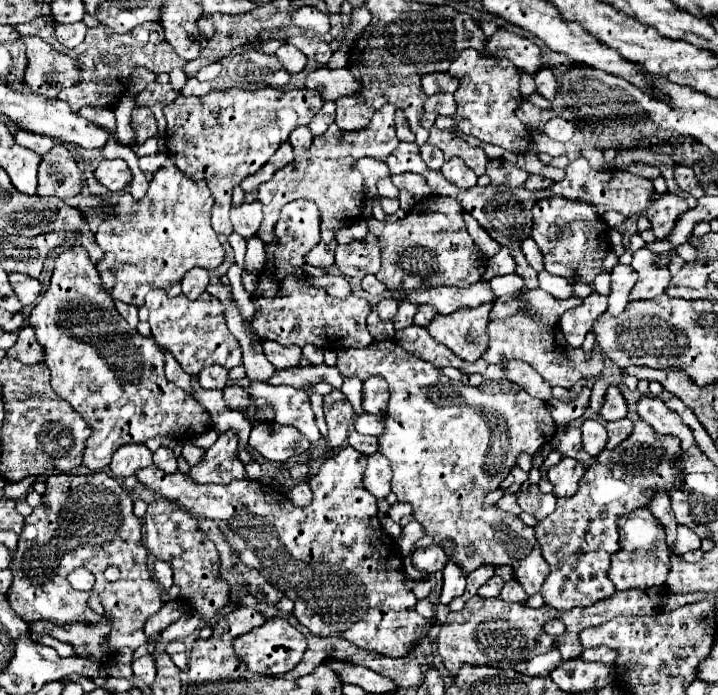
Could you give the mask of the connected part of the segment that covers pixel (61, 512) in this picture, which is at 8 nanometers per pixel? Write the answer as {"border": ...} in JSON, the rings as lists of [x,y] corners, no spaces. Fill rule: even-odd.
{"border":[[[96,472],[90,476],[70,476],[70,474],[52,474],[46,480],[46,492],[42,494],[42,502],[32,510],[32,514],[24,522],[24,530],[18,538],[18,550],[12,560],[12,574],[14,582],[6,592],[6,598],[12,606],[12,610],[30,622],[36,620],[46,620],[54,622],[58,626],[62,624],[72,624],[72,622],[84,622],[84,624],[100,624],[108,622],[110,634],[102,642],[102,648],[106,648],[108,656],[114,656],[120,648],[130,648],[136,650],[140,644],[148,642],[144,634],[144,624],[146,620],[156,614],[162,604],[162,588],[154,580],[154,576],[148,570],[148,556],[146,548],[142,548],[142,522],[140,518],[134,516],[132,512],[132,496],[122,488],[122,484],[112,478],[108,472]],[[106,566],[118,566],[120,568],[120,580],[116,582],[106,582],[106,580],[96,580],[94,588],[90,592],[80,592],[70,586],[66,580],[68,574],[76,568],[86,568],[94,576],[102,576]],[[90,594],[100,594],[102,596],[102,606],[104,614],[94,614],[88,606],[86,600]]]}

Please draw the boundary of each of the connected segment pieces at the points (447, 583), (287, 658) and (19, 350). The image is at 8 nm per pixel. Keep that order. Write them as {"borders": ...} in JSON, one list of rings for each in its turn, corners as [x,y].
{"borders":[[[[448,558],[446,568],[442,570],[444,574],[444,586],[442,586],[442,594],[440,594],[440,602],[442,604],[450,604],[452,598],[460,596],[466,588],[466,574],[462,572],[462,568],[458,564],[454,564],[452,558]]],[[[274,616],[268,618],[262,626],[258,626],[258,630],[250,630],[248,634],[238,636],[234,642],[234,650],[246,670],[274,676],[292,670],[302,660],[302,654],[306,650],[306,638],[288,620]]],[[[30,326],[20,328],[18,332],[18,342],[6,352],[6,356],[20,360],[22,364],[36,364],[44,358],[42,354],[42,346],[36,342],[34,330]]]]}

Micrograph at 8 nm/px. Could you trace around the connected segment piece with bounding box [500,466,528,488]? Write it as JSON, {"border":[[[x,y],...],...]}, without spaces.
{"border":[[[514,466],[510,470],[510,474],[506,476],[506,480],[500,484],[500,488],[508,488],[512,484],[524,484],[528,480],[528,472],[524,472],[520,466]]]}

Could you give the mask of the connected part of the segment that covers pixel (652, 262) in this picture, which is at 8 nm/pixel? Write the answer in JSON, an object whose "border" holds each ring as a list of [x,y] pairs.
{"border":[[[640,248],[634,252],[632,268],[638,272],[638,282],[630,292],[630,300],[648,300],[666,292],[670,286],[668,262],[676,256],[676,250],[654,252],[650,248]]]}

